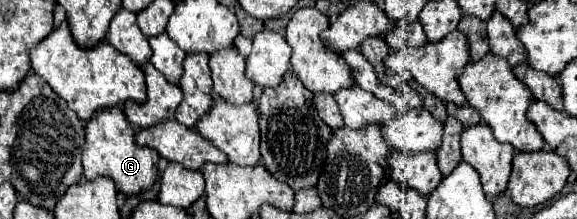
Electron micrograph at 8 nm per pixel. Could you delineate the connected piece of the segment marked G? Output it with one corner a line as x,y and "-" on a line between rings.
120,106
102,108
86,122
86,142
82,148
84,178
92,180
96,176
108,176
116,182
116,188
124,194
138,194
154,184
158,172
158,152
148,146
138,146
134,142
134,130
126,122
124,110

